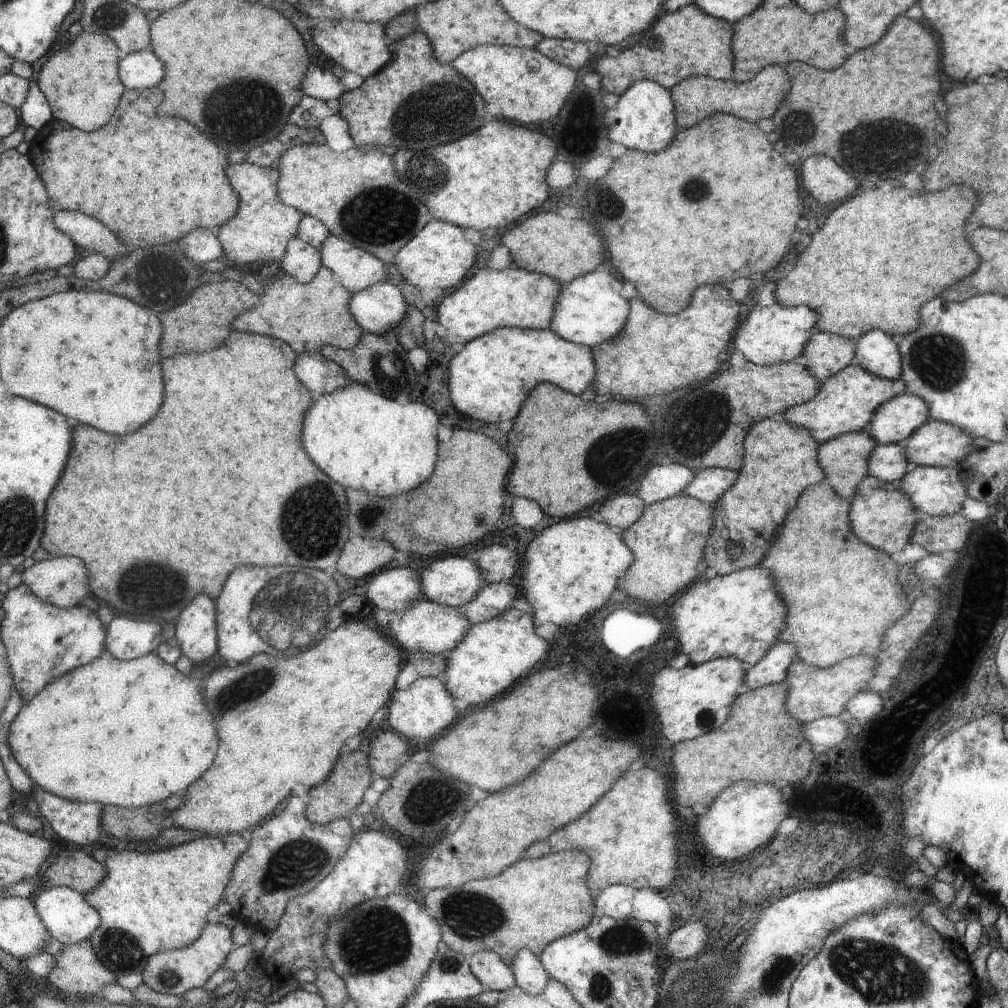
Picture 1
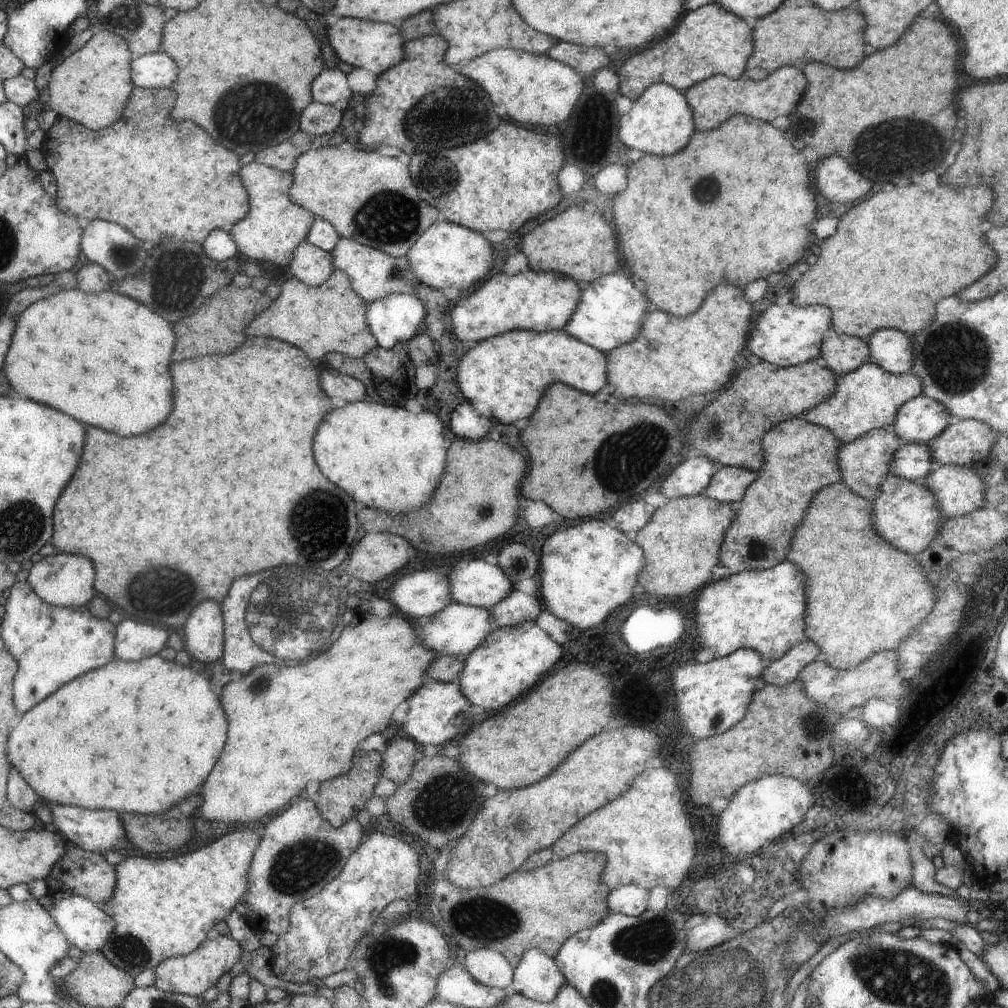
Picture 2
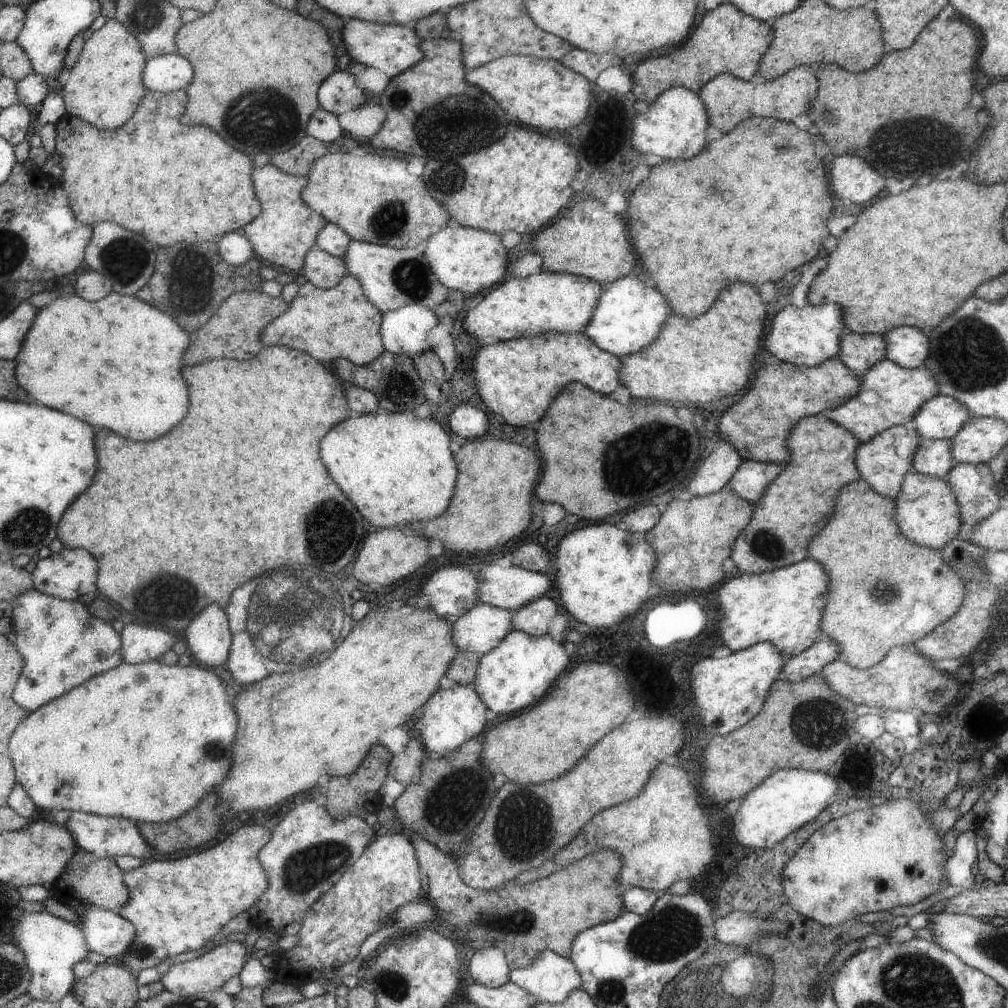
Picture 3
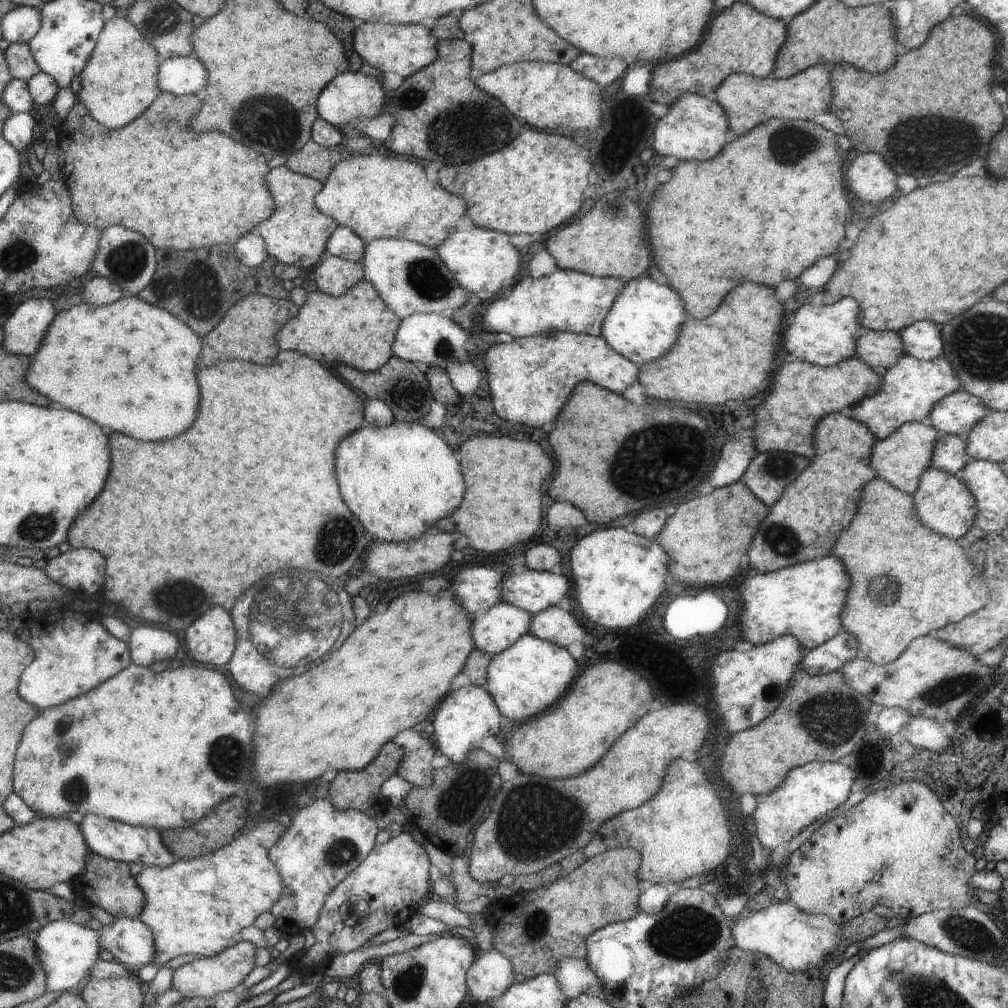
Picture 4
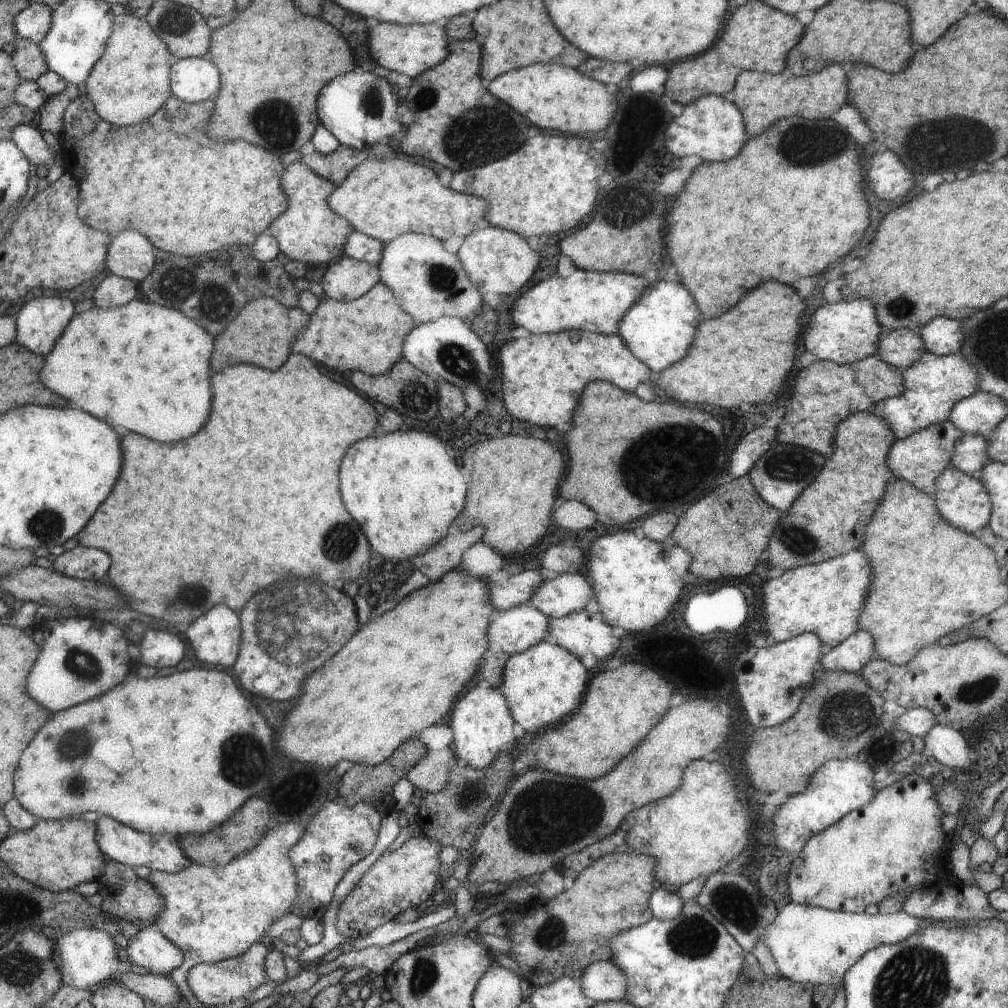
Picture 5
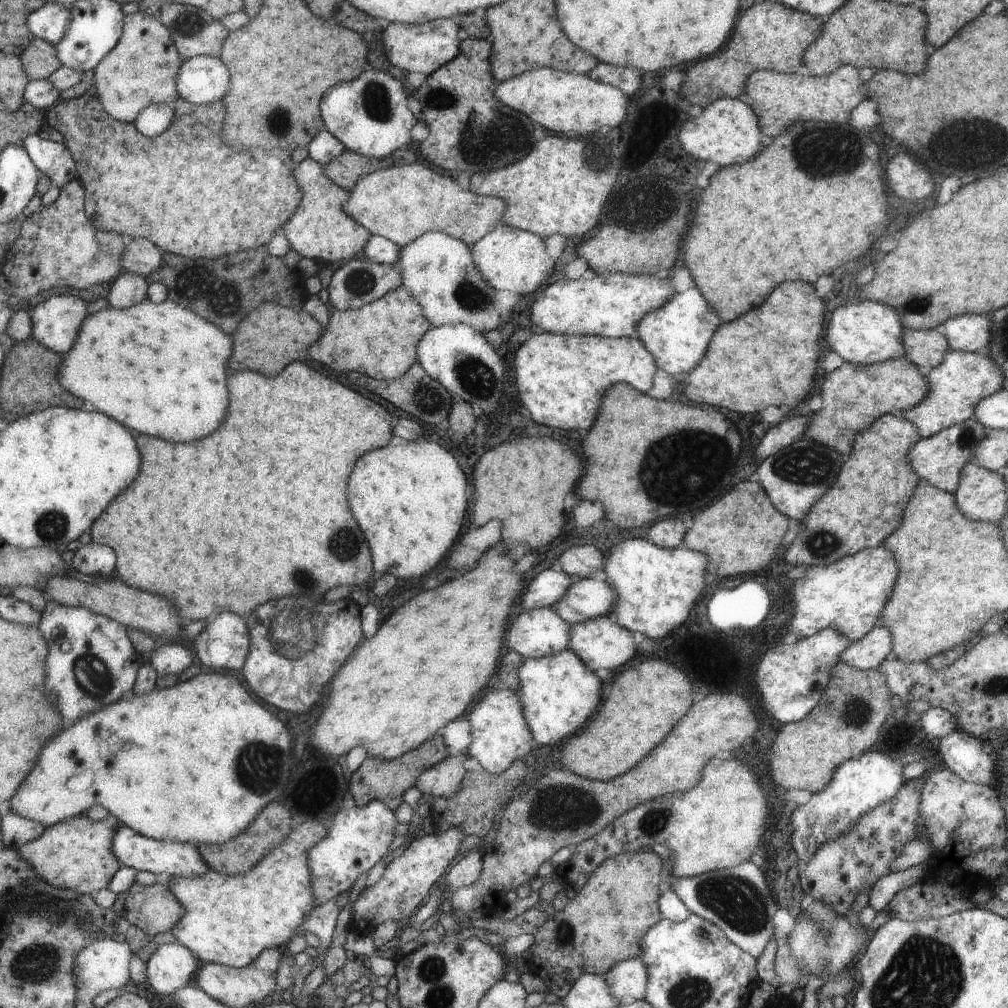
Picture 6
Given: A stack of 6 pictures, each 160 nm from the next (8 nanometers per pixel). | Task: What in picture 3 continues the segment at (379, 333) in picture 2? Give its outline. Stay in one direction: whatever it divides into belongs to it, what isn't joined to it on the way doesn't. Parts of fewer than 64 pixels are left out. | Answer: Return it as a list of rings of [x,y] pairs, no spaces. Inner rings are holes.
[[[407,304],[381,314],[380,338],[383,340],[384,351],[415,358],[432,350],[426,335],[438,324],[438,319],[431,309]]]

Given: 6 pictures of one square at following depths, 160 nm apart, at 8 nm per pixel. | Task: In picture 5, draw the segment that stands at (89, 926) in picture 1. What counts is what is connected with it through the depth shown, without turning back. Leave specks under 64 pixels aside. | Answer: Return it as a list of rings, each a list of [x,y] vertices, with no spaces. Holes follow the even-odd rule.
[[[155,923],[129,938],[126,951],[131,963],[155,975],[170,974],[183,962],[182,951],[160,934]]]

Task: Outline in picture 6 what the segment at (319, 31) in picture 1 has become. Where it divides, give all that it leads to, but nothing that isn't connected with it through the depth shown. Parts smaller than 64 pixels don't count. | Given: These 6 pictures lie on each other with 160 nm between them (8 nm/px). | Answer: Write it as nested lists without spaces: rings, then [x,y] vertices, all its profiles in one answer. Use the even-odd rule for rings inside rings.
[[[454,18],[434,19],[422,24],[388,23],[381,32],[381,41],[387,61],[406,73],[424,74],[426,77],[438,70],[445,62],[452,61],[460,53],[462,33]]]

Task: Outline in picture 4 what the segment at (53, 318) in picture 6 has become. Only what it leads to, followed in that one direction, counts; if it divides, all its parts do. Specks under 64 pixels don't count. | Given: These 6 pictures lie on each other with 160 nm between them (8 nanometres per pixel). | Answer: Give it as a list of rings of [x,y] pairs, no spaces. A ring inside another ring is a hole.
[[[29,298],[5,322],[1,348],[11,354],[33,357],[55,318],[55,302],[47,298]]]

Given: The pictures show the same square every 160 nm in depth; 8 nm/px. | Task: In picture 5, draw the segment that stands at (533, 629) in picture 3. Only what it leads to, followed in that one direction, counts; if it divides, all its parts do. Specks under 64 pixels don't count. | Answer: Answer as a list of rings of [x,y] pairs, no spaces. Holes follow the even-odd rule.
[[[589,612],[570,613],[562,618],[553,618],[548,626],[549,641],[569,650],[580,658],[589,648],[589,640],[597,636],[597,648],[605,648],[605,638],[609,638],[609,626],[599,614]]]

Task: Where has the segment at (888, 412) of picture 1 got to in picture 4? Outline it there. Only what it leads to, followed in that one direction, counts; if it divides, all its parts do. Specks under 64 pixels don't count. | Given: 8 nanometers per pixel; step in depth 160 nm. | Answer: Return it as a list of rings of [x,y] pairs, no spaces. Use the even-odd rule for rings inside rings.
[[[953,391],[932,406],[926,423],[941,434],[966,436],[976,422],[993,412],[980,398]]]

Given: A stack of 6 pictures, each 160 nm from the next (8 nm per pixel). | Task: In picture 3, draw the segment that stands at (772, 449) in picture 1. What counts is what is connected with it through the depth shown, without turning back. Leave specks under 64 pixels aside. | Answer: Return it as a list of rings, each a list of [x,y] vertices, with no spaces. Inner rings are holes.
[[[822,413],[801,418],[792,427],[792,433],[787,439],[788,452],[792,457],[784,465],[784,470],[781,470],[781,473],[773,478],[760,501],[752,504],[754,507],[752,521],[748,523],[748,526],[745,526],[744,531],[732,546],[730,559],[739,573],[770,572],[808,557],[809,542],[824,529],[825,522],[828,522],[828,519],[832,517],[837,494],[849,482],[860,479],[855,462],[859,444],[859,440],[851,431],[825,419]]]

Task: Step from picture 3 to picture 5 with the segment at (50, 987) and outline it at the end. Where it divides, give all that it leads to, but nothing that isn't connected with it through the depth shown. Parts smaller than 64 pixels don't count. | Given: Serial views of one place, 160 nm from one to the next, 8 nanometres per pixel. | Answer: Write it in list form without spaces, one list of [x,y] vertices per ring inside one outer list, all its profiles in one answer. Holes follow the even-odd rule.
[[[90,927],[75,928],[57,940],[59,942],[53,946],[53,962],[61,972],[64,985],[69,987],[82,990],[97,987],[115,979],[121,971],[130,972],[133,968],[130,961],[122,964],[119,960],[119,952],[115,948],[117,942],[109,932]]]

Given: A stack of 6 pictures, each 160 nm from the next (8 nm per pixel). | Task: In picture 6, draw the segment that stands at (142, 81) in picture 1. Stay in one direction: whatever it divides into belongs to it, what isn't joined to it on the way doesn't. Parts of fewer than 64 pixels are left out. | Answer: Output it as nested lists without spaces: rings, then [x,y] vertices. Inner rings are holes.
[[[190,57],[184,60],[176,75],[177,95],[197,105],[221,101],[228,93],[230,77],[219,57]]]

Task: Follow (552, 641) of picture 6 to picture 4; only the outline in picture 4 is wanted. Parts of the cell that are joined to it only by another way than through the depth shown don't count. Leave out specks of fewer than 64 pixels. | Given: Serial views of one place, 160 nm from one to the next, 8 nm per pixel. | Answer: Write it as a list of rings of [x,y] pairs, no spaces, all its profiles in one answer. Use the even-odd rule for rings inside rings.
[[[498,603],[472,619],[475,648],[489,655],[504,653],[531,628],[529,612],[508,603]]]

